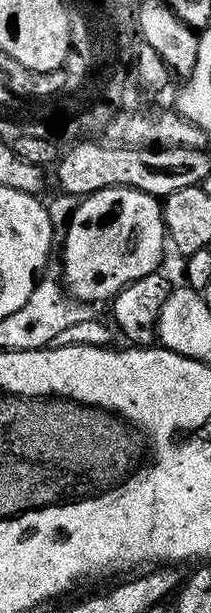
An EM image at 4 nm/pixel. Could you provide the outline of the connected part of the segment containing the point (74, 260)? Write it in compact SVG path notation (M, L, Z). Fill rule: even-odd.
M106 188L92 196L80 199L73 218L65 229L67 237L63 240L63 268L61 279L70 295L79 302L110 301L129 282L145 278L145 274L156 271L163 260L165 248L165 229L163 209L154 196L136 188Z

